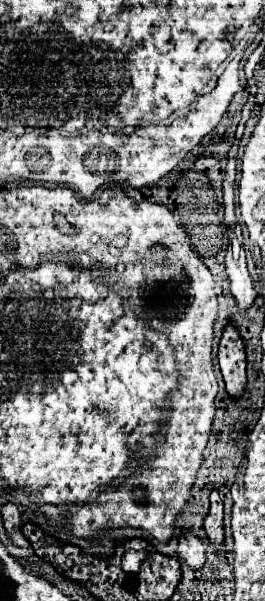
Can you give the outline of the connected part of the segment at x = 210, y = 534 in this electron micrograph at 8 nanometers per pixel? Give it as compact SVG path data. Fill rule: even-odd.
M217 491L211 493L211 509L209 509L209 515L205 517L203 529L207 533L207 539L213 543L213 547L217 551L223 551L223 541L225 541L225 535L223 535L223 501L221 501Z

